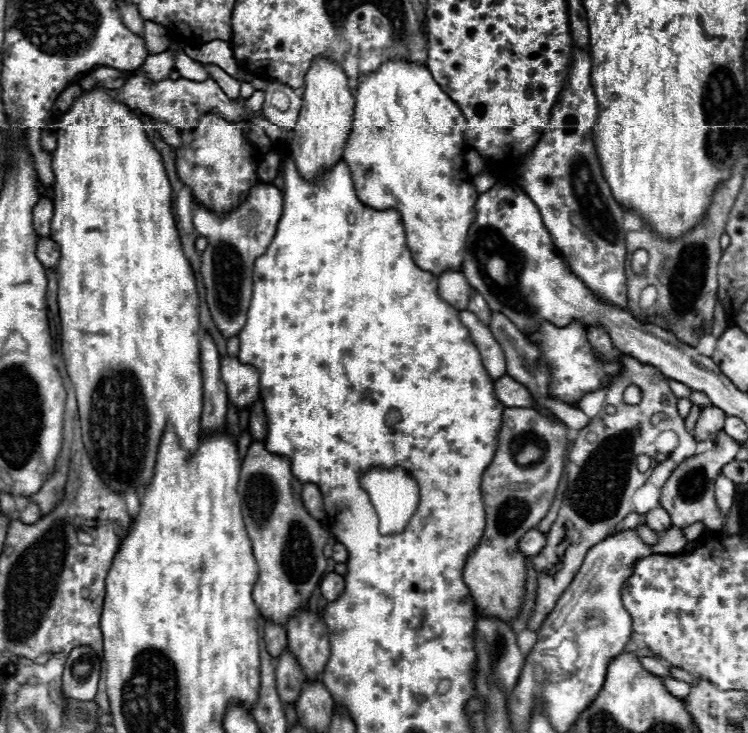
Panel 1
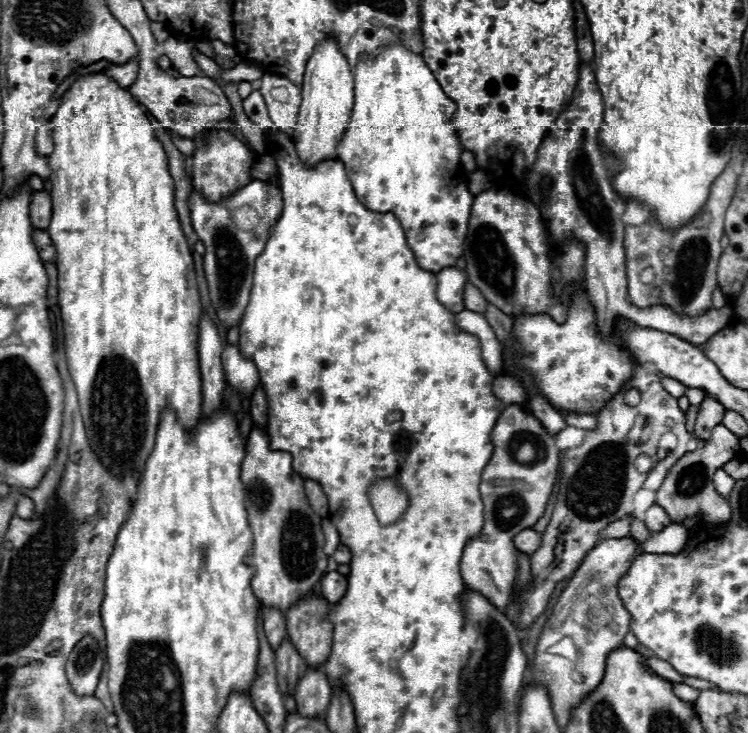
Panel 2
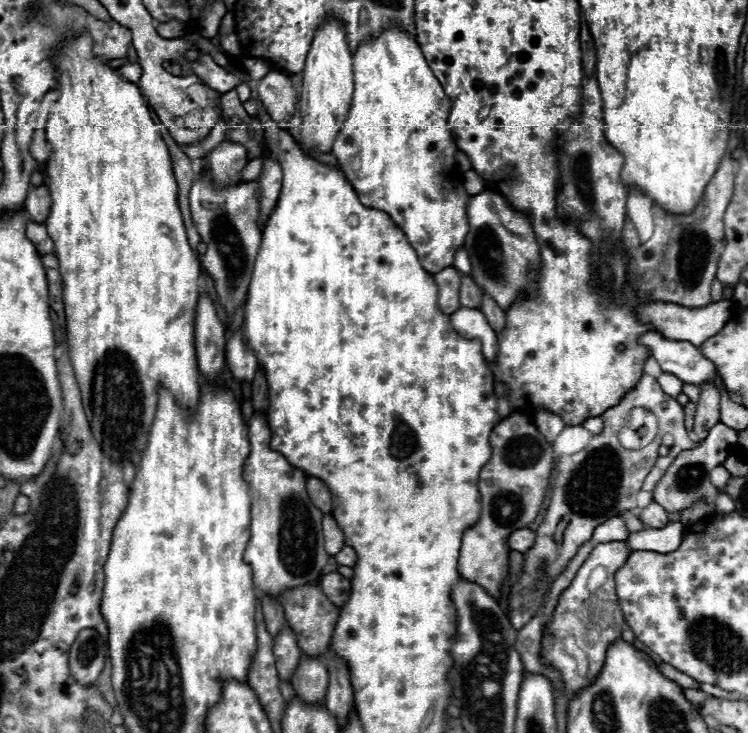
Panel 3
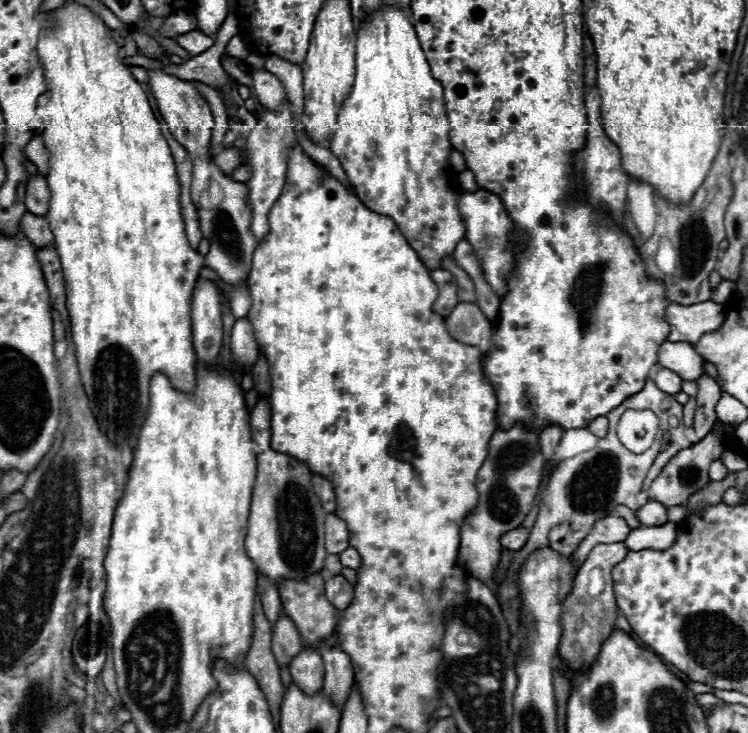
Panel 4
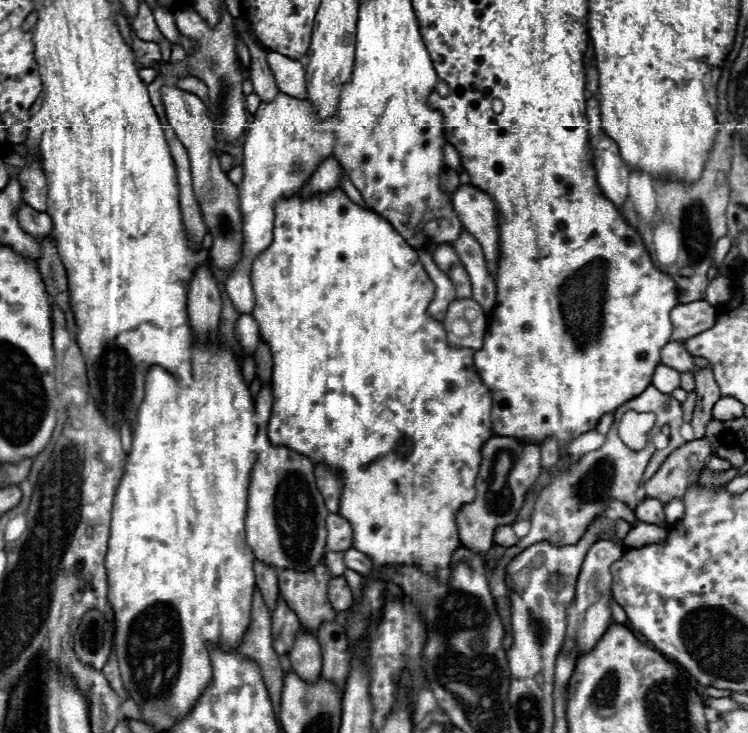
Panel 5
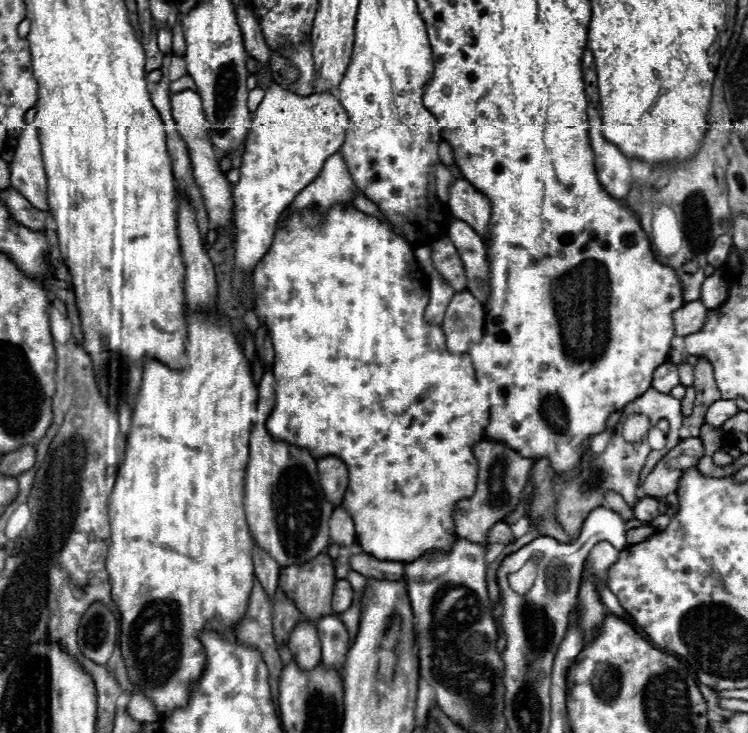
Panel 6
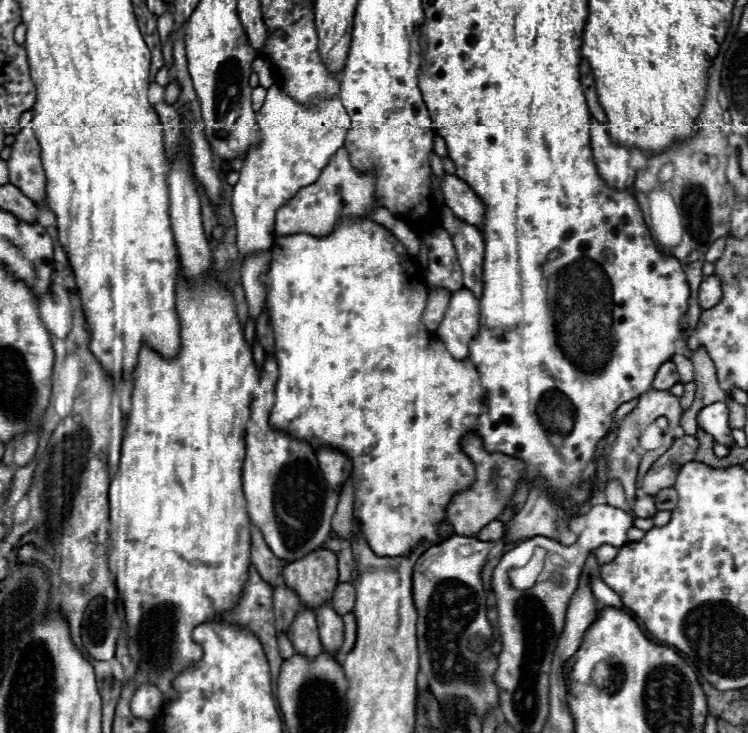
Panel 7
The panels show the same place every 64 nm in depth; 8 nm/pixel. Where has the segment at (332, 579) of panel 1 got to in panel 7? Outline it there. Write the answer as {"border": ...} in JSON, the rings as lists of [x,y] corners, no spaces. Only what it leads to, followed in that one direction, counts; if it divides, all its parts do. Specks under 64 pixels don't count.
{"border":[[[342,582],[336,586],[334,596],[332,596],[332,608],[344,616],[354,608],[354,586],[352,582]]]}

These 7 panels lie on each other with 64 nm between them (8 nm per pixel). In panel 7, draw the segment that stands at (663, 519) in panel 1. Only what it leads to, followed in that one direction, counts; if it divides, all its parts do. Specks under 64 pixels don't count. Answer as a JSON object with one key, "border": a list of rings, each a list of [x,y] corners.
{"border":[[[638,496],[634,502],[632,502],[632,510],[634,510],[634,516],[636,518],[652,518],[656,516],[656,504],[654,504],[654,498],[652,496]]]}

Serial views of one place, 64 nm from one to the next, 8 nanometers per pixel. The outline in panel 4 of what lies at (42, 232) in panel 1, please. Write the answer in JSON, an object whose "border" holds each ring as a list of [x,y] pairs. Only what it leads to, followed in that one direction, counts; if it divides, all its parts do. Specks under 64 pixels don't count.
{"border":[[[32,176],[26,188],[26,210],[34,216],[46,216],[50,202],[50,190],[42,176]]]}

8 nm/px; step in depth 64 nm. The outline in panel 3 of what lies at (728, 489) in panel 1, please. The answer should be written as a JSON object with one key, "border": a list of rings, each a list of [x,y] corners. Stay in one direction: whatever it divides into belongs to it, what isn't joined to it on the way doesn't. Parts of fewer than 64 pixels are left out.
{"border":[[[716,466],[716,470],[712,470],[712,474],[710,474],[710,480],[716,488],[724,488],[730,482],[730,474],[724,466]]]}

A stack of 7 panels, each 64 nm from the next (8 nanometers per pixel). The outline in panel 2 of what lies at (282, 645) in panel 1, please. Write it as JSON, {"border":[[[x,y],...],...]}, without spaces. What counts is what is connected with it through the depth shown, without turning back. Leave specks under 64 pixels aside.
{"border":[[[268,608],[268,610],[264,610],[262,618],[264,618],[264,634],[266,634],[270,646],[276,650],[276,648],[282,644],[282,640],[288,636],[288,634],[286,634],[284,614],[282,614],[280,610]]]}

